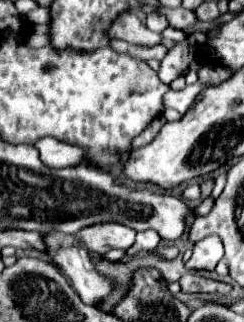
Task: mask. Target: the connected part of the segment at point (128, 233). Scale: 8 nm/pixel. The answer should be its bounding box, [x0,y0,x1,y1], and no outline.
[77,222,135,254]

